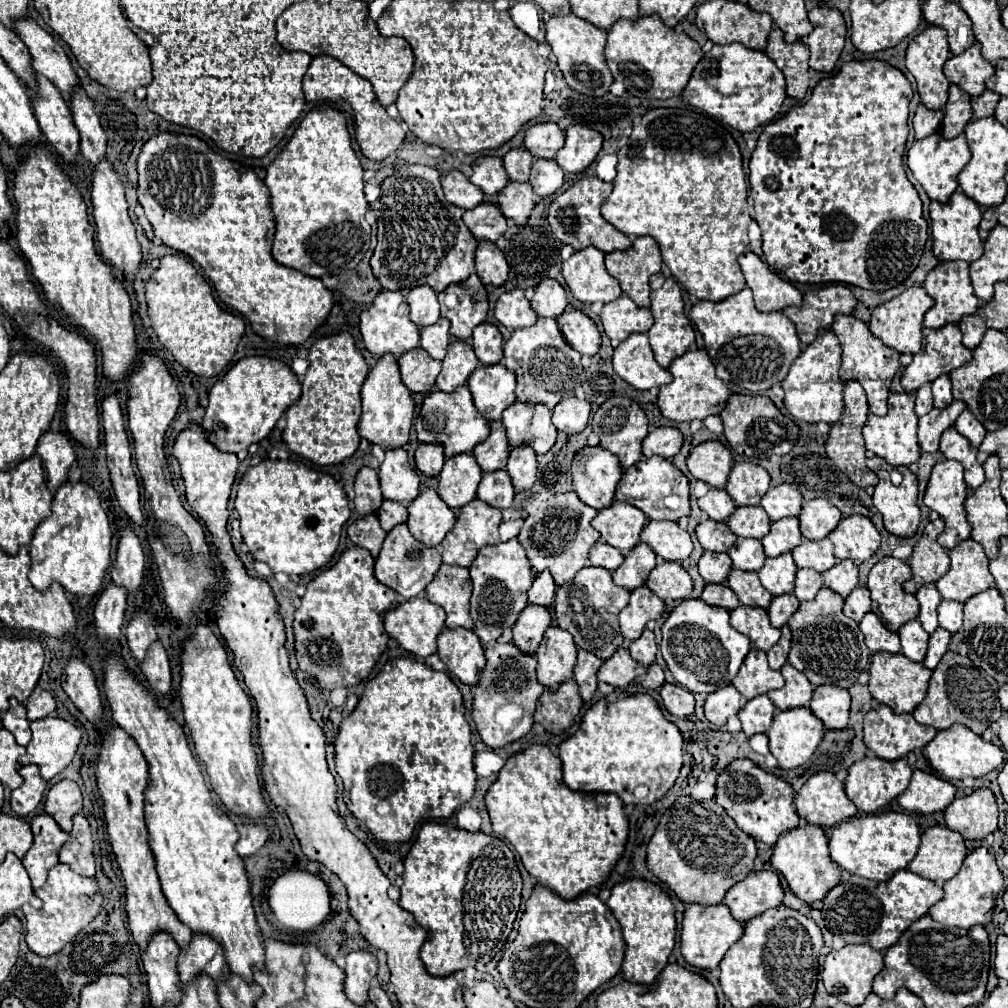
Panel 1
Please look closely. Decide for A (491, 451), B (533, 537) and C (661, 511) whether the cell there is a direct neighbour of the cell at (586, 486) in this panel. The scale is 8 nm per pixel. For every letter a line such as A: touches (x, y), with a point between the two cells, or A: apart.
A: apart
B: touches (581, 500)
C: touches (617, 483)

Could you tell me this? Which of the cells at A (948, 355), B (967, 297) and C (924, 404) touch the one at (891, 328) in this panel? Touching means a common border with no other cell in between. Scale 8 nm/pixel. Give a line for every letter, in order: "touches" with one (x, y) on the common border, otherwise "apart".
A: touches (921, 342)
B: touches (930, 307)
C: apart

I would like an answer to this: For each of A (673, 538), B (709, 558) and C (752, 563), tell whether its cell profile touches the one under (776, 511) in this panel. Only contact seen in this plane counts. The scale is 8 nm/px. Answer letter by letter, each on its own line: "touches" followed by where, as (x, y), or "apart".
A: apart
B: apart
C: apart

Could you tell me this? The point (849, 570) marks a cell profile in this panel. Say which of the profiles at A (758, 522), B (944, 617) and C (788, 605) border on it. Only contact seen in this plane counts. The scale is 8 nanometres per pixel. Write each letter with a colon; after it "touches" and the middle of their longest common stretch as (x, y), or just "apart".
A: apart
B: apart
C: apart

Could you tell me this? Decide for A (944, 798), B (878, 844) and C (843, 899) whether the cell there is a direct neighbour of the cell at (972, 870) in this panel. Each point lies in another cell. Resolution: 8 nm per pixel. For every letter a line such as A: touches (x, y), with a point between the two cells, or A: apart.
A: apart
B: apart
C: touches (937, 901)

